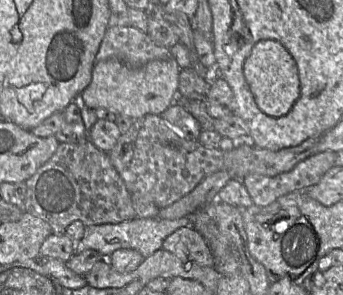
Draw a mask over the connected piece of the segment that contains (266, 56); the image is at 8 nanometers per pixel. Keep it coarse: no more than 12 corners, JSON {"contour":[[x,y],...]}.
{"contour":[[257,42],[243,73],[256,105],[284,116],[298,99],[296,63]]}

